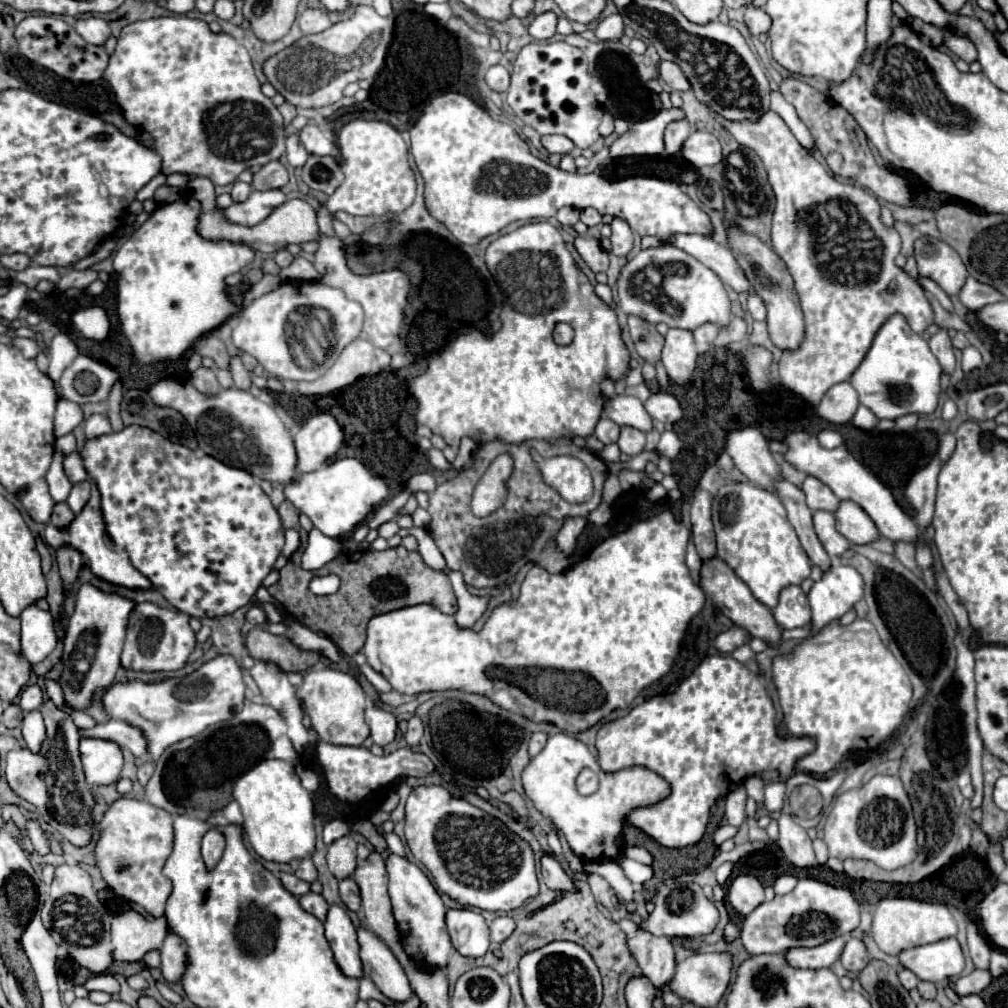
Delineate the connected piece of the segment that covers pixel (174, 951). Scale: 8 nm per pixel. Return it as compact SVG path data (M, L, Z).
M167 934L163 948L161 948L161 972L163 978L167 982L177 982L183 974L185 968L185 960L187 960L187 952L185 952L185 944L179 936L175 934Z

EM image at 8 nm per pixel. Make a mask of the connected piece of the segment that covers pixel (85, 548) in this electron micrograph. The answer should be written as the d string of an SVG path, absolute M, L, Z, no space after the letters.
M93 484L91 490L93 490L93 492L91 492L91 500L89 500L87 506L83 508L83 512L77 514L77 518L71 522L71 526L69 526L67 530L59 530L59 528L55 528L53 524L47 524L45 536L43 536L45 542L47 542L49 546L53 546L53 548L59 548L59 546L65 542L65 544L71 544L73 548L81 550L83 560L91 566L91 570L93 570L99 578L103 578L103 580L107 580L107 582L111 582L111 584L119 584L119 586L127 586L127 588L151 588L151 582L149 582L137 568L133 568L131 560L127 560L127 552L123 552L121 548L117 548L115 542L107 536L107 532L105 532L105 522L103 522L103 514L101 514L99 490L97 490L95 484Z

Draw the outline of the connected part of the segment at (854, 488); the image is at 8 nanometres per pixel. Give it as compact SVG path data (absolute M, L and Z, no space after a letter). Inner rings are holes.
M803 430L787 432L787 436L783 438L783 444L787 446L787 452L783 454L785 462L789 462L795 470L801 470L801 472L805 472L809 476L815 476L821 482L825 482L833 490L833 494L837 498L841 498L841 500L845 500L845 498L855 500L869 514L869 518L875 522L877 530L883 536L887 536L893 542L899 542L899 540L917 542L917 534L919 534L917 532L917 524L897 506L895 498L885 488L885 484L879 482L879 478L869 468L865 468L862 462L853 458L847 452L845 446L827 450L827 448L819 446L817 436L809 434L809 432L803 432Z

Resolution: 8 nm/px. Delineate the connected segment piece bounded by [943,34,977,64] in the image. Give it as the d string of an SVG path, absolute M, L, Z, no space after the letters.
M955 34L953 36L945 36L943 38L943 46L949 48L957 58L965 60L967 64L971 64L971 62L977 60L975 46L967 38L963 38L963 36L955 36Z

